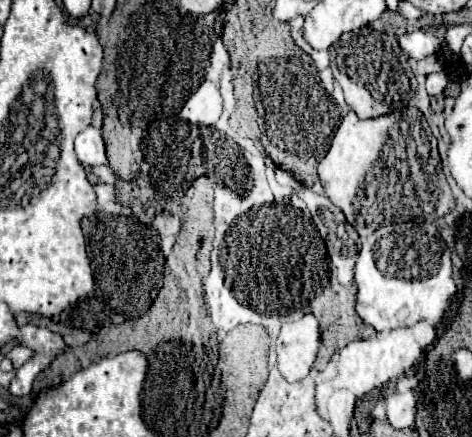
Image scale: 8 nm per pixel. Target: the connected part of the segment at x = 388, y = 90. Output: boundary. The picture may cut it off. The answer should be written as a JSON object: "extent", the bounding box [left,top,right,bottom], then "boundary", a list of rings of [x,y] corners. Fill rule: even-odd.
{"extent":[329,28,411,120],"boundary":[[[361,28],[357,32],[343,34],[329,48],[329,52],[333,76],[345,92],[345,102],[349,110],[353,110],[359,120],[387,116],[407,106],[411,98],[409,66],[405,64],[407,56],[399,48],[395,36],[377,32],[373,28]]]}

